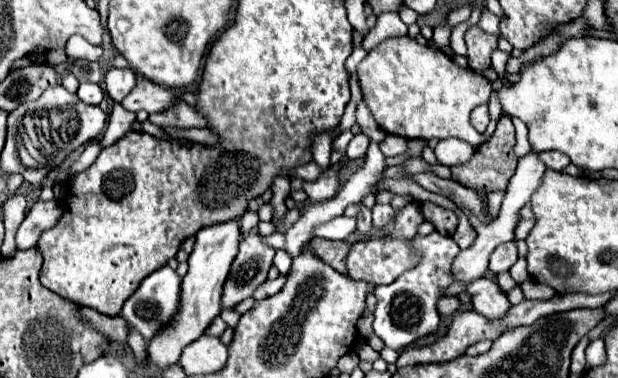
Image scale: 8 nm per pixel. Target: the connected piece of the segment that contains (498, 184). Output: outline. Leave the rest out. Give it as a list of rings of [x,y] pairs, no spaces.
[[[501,115],[491,139],[487,143],[479,145],[467,163],[451,167],[451,175],[457,183],[461,183],[463,187],[471,187],[475,191],[487,191],[487,193],[505,191],[509,179],[513,177],[513,173],[517,169],[517,161],[519,161],[519,157],[513,153],[513,147],[515,147],[515,127],[513,127],[509,115]]]

